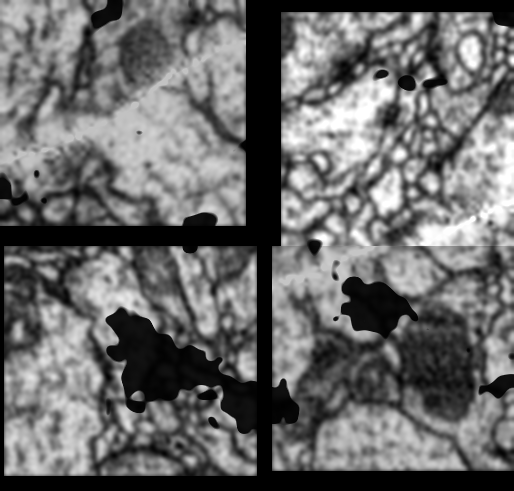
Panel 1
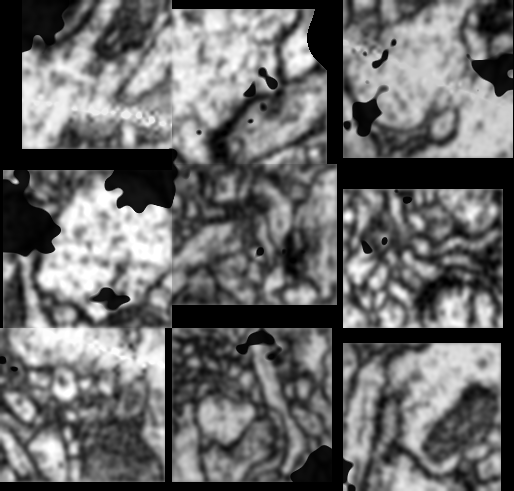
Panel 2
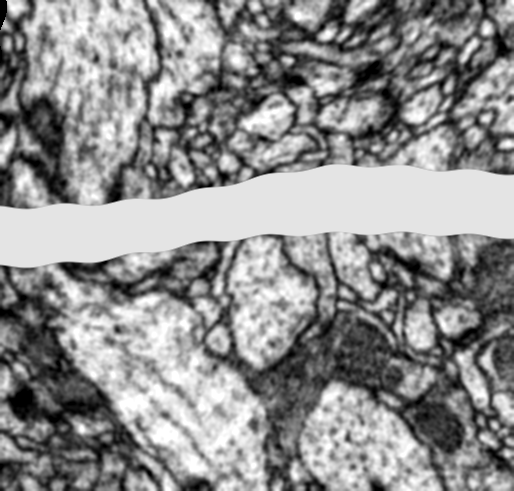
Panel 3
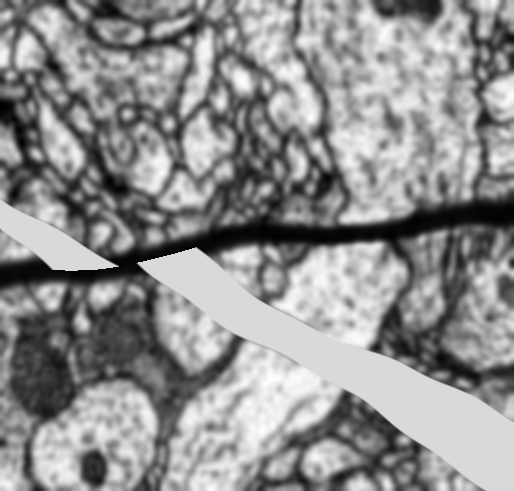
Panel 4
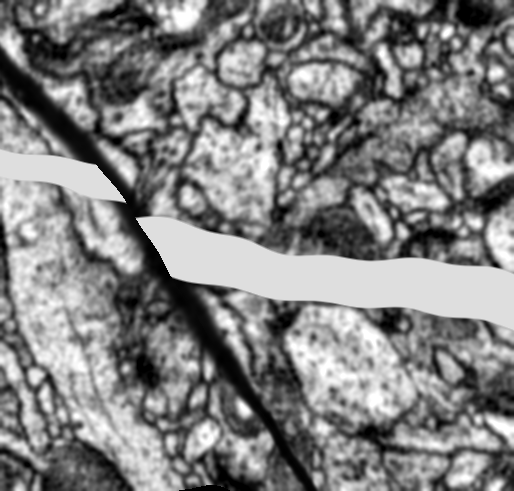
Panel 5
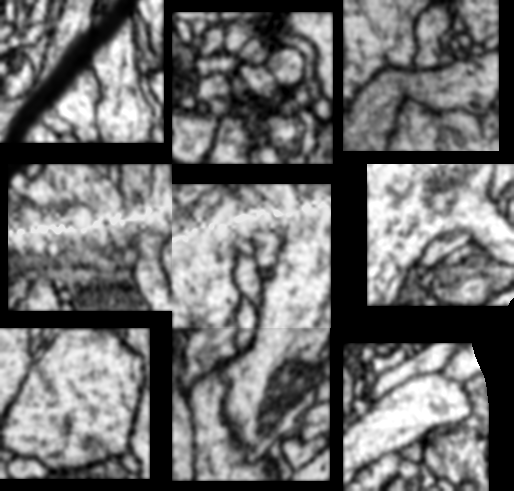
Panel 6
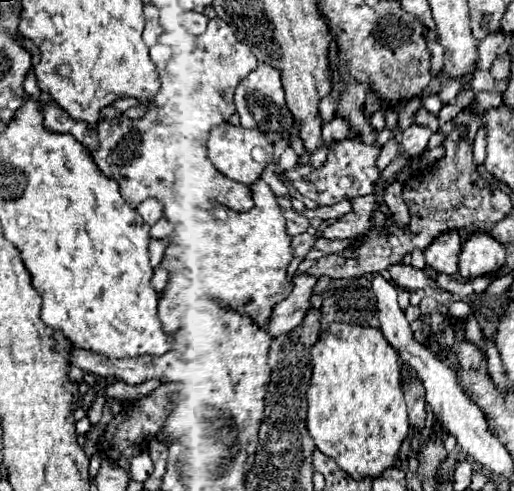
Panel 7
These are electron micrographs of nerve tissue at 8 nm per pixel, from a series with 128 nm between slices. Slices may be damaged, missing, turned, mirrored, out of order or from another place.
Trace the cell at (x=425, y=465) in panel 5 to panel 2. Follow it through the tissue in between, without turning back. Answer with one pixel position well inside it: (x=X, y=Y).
(x=63, y=316)

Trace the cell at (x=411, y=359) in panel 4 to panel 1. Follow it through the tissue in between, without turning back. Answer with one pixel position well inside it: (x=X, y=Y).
(x=57, y=210)

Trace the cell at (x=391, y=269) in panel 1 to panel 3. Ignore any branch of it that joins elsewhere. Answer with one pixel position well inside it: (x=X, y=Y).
(x=421, y=326)

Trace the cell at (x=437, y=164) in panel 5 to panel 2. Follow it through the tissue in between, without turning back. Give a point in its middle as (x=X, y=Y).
(x=21, y=405)

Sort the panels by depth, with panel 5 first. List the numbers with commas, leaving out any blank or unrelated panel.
5, 7, 6, 2, 3, 4, 1

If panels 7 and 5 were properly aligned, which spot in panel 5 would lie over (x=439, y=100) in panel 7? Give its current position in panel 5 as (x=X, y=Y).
(x=435, y=29)

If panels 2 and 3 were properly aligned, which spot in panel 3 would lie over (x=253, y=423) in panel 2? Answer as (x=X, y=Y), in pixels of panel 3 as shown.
(x=233, y=126)

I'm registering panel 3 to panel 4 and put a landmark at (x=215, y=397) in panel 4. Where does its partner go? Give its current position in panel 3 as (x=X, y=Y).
(x=245, y=419)

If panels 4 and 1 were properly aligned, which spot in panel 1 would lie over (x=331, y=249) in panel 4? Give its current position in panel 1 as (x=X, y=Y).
(x=100, y=84)

